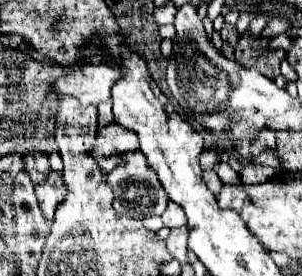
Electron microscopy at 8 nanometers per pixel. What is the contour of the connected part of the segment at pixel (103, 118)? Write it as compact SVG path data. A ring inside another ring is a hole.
M112 100L100 103L98 109L98 124L105 126L114 122L114 115L112 112Z

